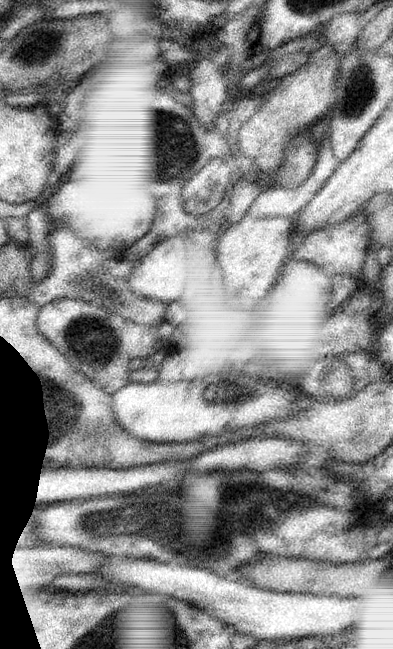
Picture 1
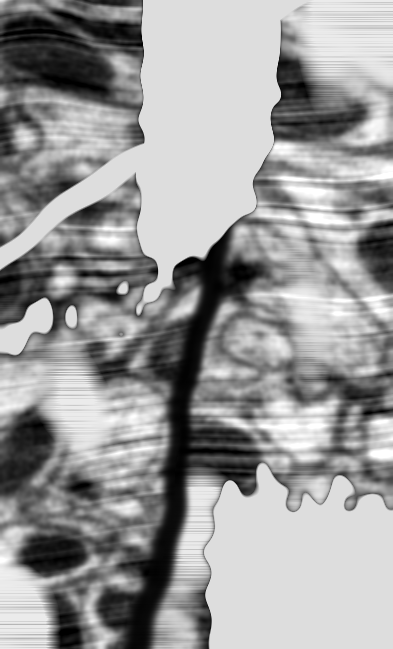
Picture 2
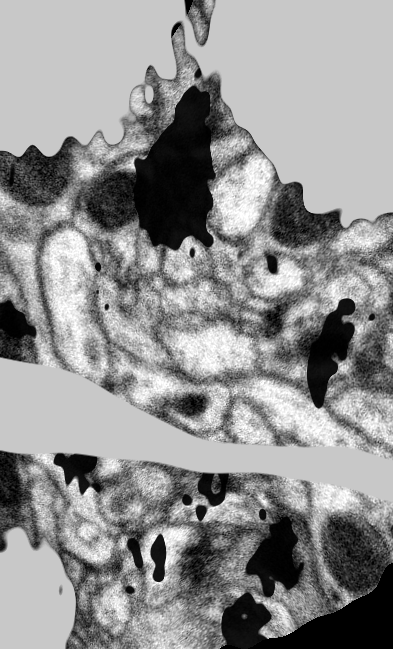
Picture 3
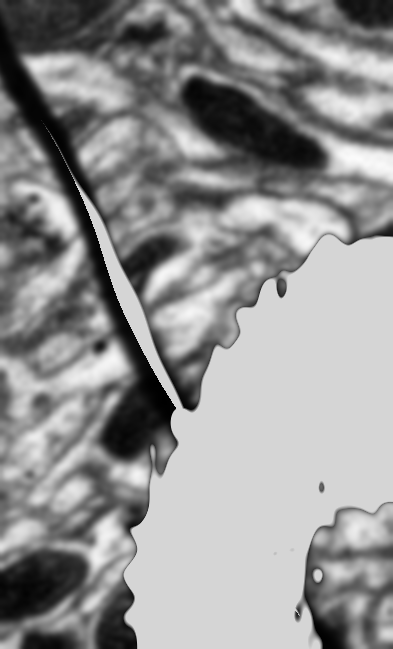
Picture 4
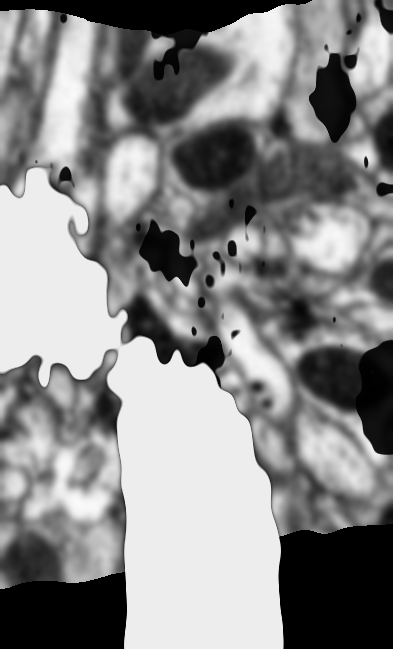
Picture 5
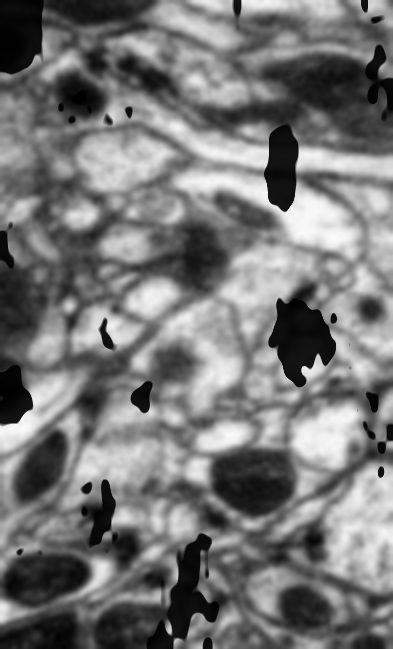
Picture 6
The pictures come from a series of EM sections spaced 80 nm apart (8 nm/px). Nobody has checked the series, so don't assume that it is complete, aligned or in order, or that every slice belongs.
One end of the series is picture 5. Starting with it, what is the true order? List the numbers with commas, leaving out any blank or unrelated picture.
5, 4, 3, 1, 6, 2

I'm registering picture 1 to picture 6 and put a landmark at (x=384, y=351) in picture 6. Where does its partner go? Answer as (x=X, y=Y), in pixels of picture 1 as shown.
(x=60, y=302)

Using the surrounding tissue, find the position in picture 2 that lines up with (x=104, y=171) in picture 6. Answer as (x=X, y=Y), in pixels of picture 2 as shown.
(x=85, y=135)

